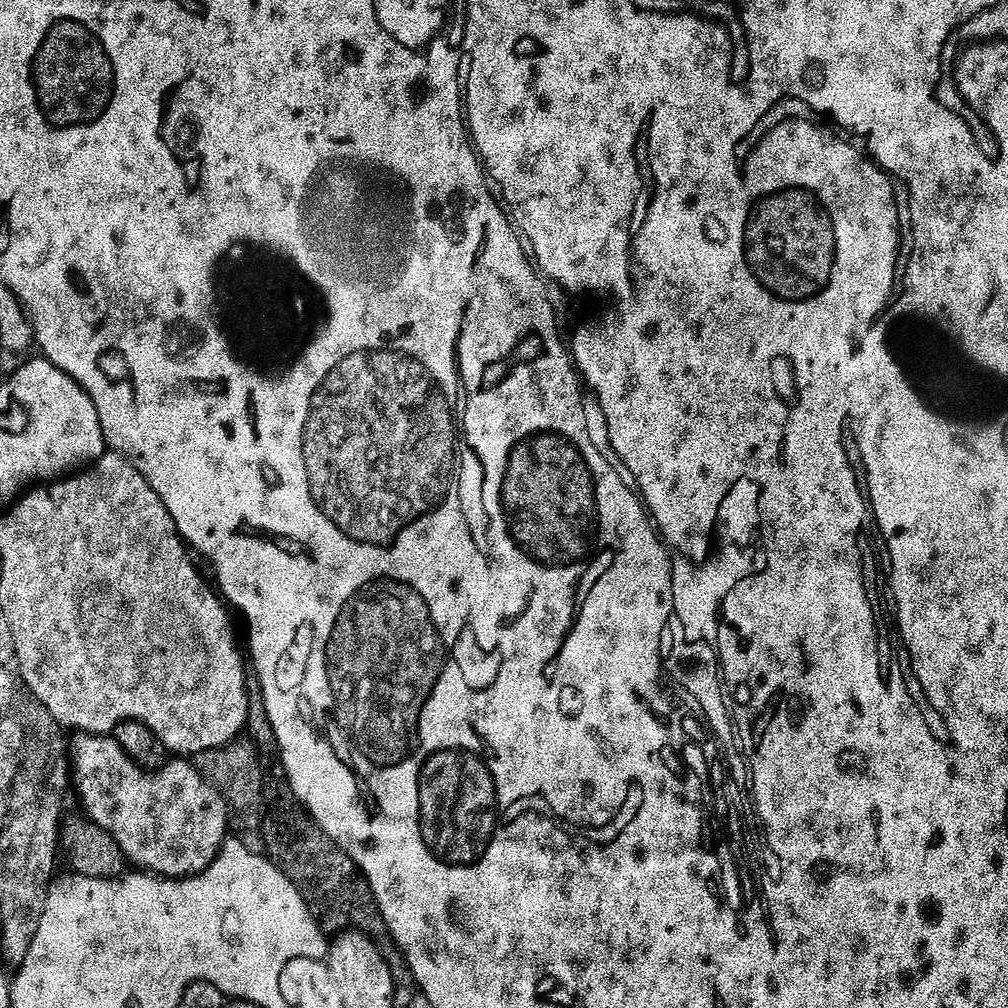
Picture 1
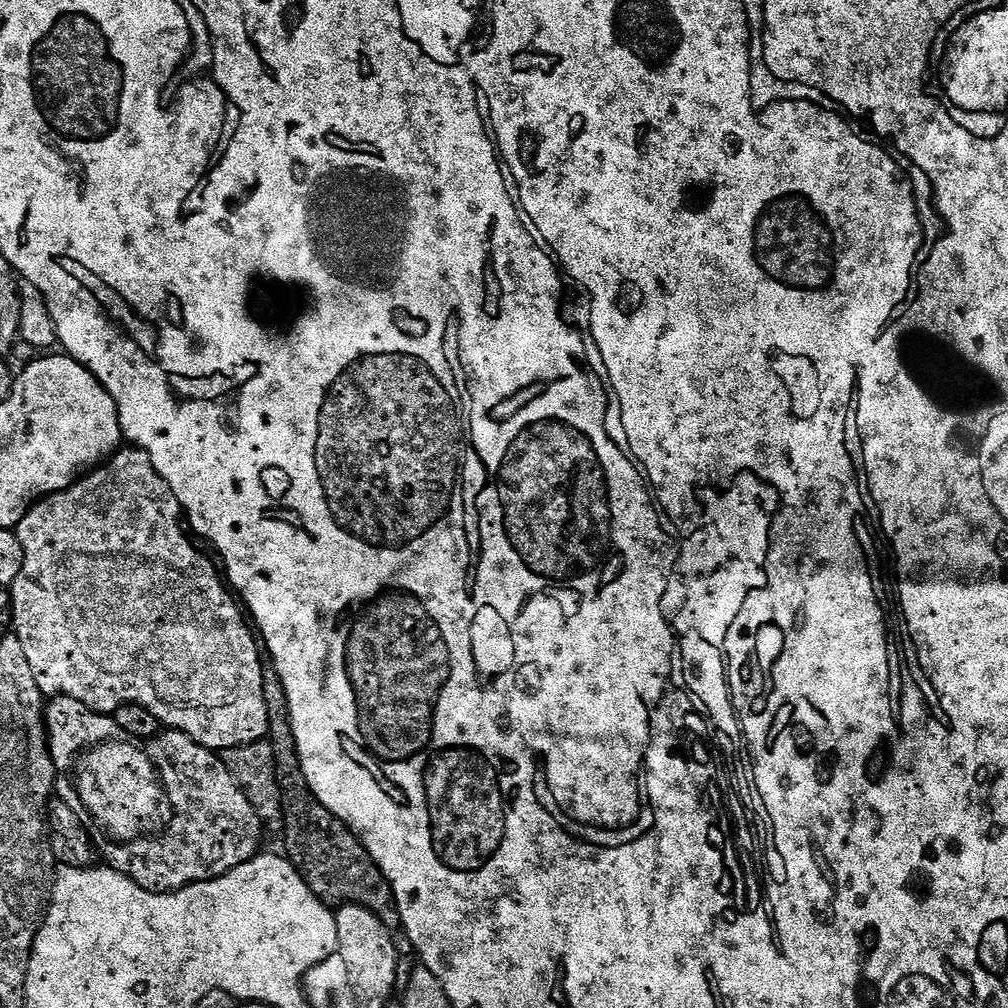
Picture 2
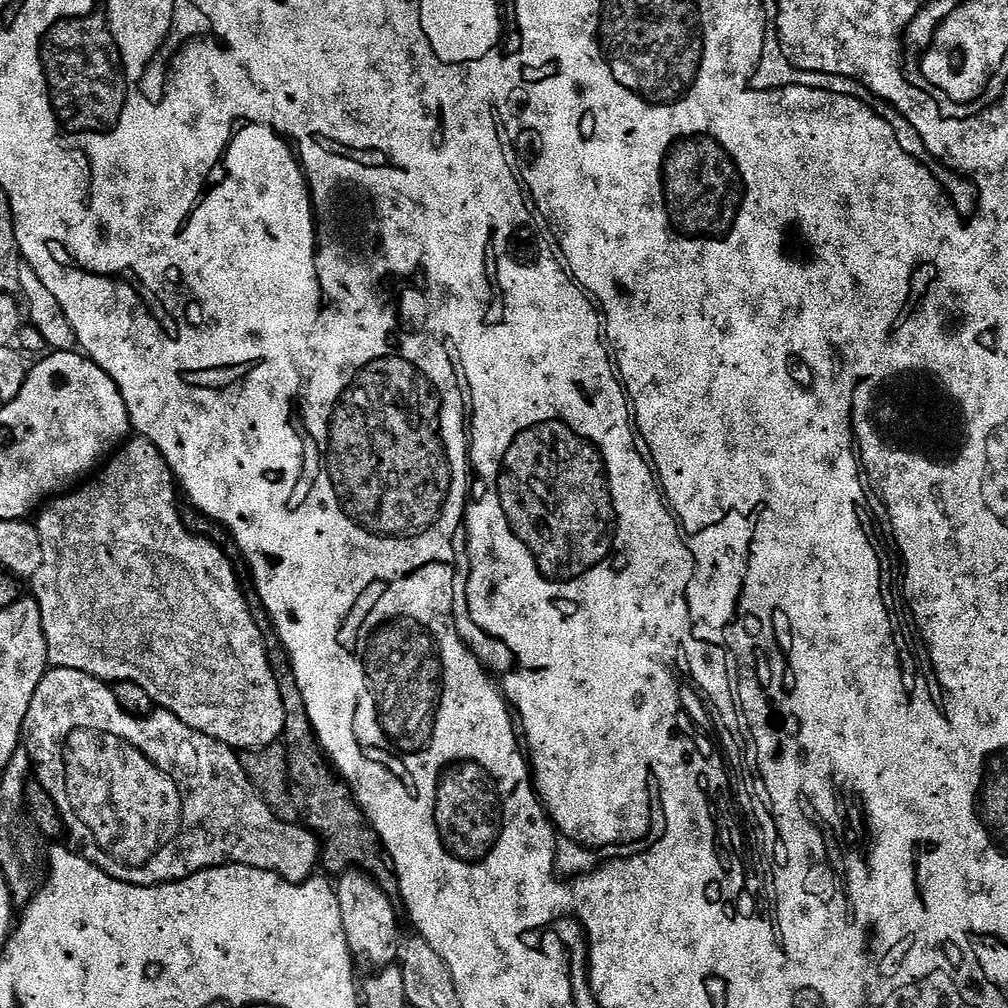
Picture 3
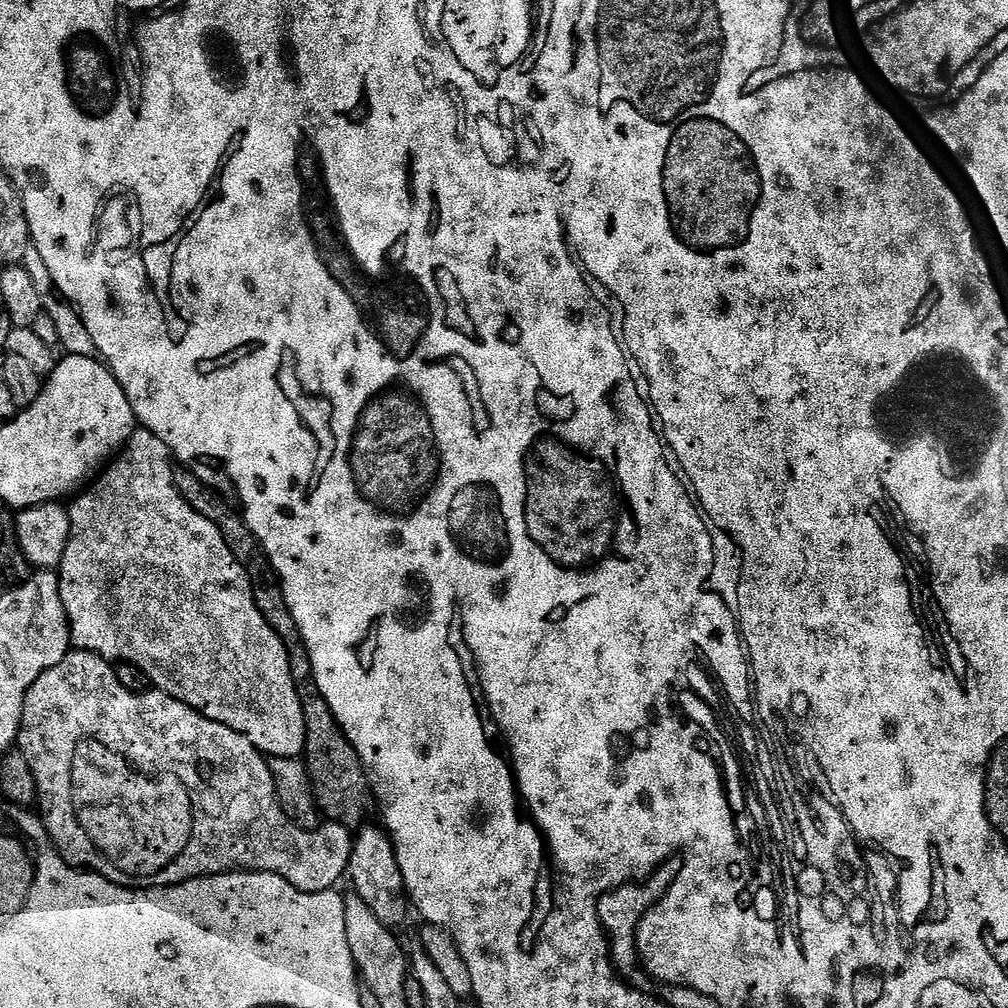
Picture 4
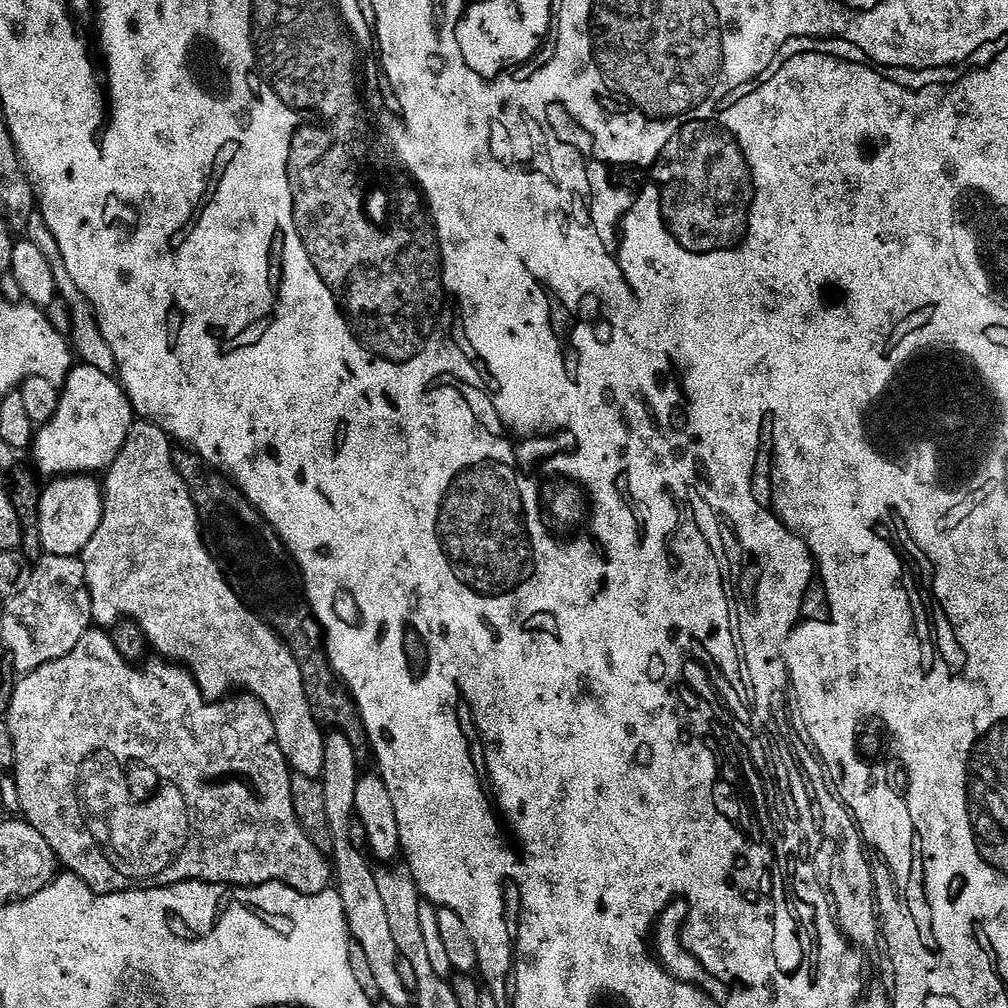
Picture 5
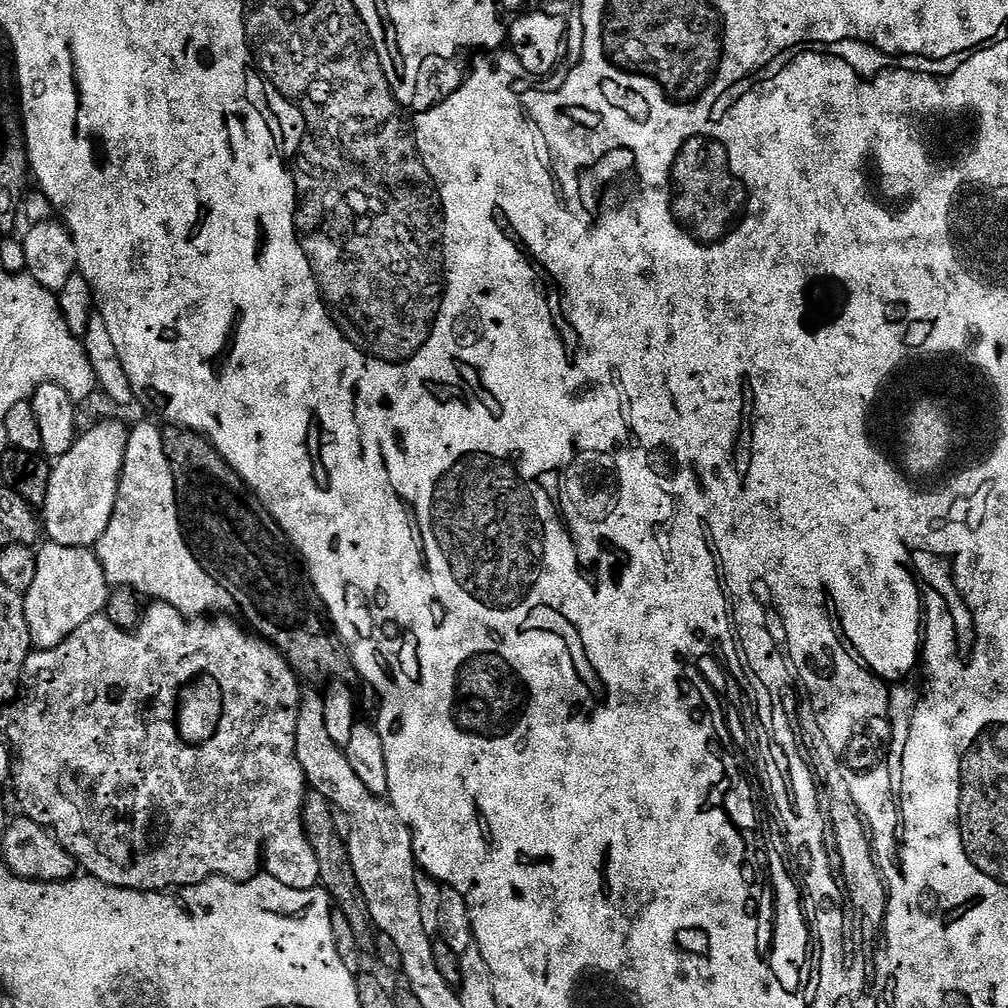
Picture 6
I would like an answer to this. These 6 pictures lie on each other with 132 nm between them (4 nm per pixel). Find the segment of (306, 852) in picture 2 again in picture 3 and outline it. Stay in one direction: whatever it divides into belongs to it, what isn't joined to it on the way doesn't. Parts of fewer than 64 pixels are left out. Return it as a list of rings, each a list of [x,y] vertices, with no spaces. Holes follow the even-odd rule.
[[[269,651],[268,661],[274,670],[274,678],[278,682],[282,706],[286,713],[282,743],[288,750],[288,789],[303,827],[314,832],[320,839],[320,864],[325,868],[323,871],[336,872],[335,874],[353,870],[367,872],[386,895],[395,897],[400,891],[400,884],[391,863],[382,851],[379,836],[365,820],[364,812],[356,804],[352,789],[330,767],[329,761],[316,743],[315,736],[312,735],[312,724],[304,713],[302,694],[298,690],[298,682],[294,678],[287,652]]]

